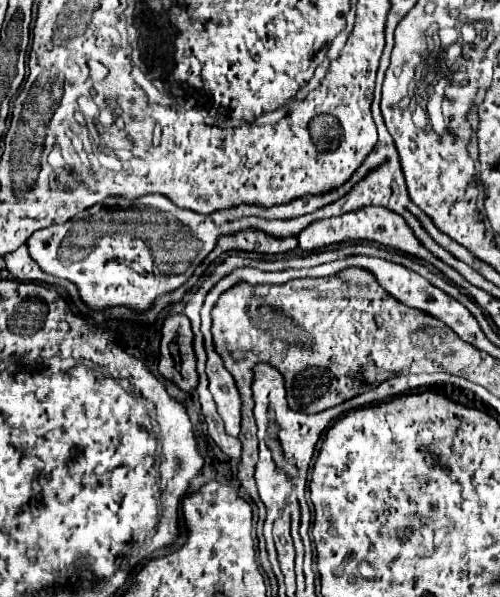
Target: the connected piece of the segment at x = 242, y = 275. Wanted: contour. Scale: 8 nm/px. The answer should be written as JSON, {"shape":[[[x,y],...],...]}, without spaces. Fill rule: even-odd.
{"shape":[[[239,268],[233,274],[229,274],[227,278],[219,280],[215,284],[215,288],[207,294],[203,310],[201,310],[201,316],[207,318],[211,314],[211,306],[217,304],[219,294],[225,292],[225,290],[229,290],[237,282],[249,282],[249,286],[251,284],[277,284],[279,286],[279,284],[297,280],[299,274],[307,274],[307,268],[303,268],[303,270],[285,270],[285,272],[261,272],[261,270],[255,270],[255,268]]]}

